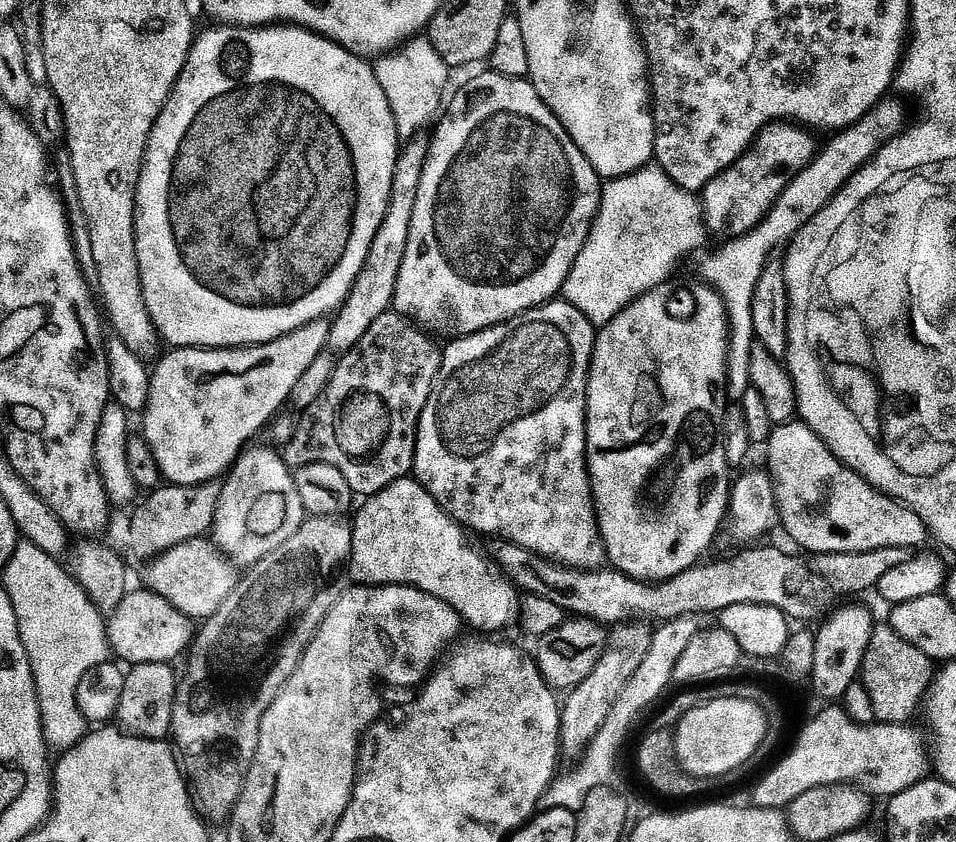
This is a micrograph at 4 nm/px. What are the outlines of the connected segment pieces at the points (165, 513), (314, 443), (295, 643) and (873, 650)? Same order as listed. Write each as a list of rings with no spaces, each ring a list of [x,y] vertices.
[[[208,480],[205,484],[174,484],[160,486],[151,493],[144,509],[132,520],[132,540],[136,548],[147,558],[155,558],[161,552],[187,540],[203,537],[216,518],[216,507],[224,489],[220,480]]]
[[[390,310],[382,314],[382,318],[366,330],[362,342],[343,353],[325,392],[300,416],[300,425],[297,428],[295,425],[287,441],[288,449],[283,449],[284,463],[293,470],[307,464],[334,466],[334,470],[342,470],[342,478],[350,482],[353,493],[360,498],[377,496],[395,480],[405,479],[416,467],[416,431],[440,372],[442,348],[435,342],[425,329],[399,312]]]
[[[333,514],[330,516],[308,516],[304,525],[296,531],[293,536],[286,538],[286,542],[282,542],[282,546],[278,546],[278,550],[274,550],[266,558],[262,558],[257,564],[251,565],[247,569],[248,572],[239,581],[235,581],[232,593],[222,602],[222,606],[218,609],[209,620],[203,621],[201,630],[194,640],[194,647],[191,649],[192,656],[192,672],[193,676],[188,682],[188,689],[179,693],[176,701],[176,709],[172,715],[172,731],[171,735],[176,736],[175,743],[184,750],[183,759],[192,763],[192,772],[190,768],[190,776],[194,781],[194,788],[198,795],[199,803],[204,803],[203,811],[209,812],[212,816],[227,817],[231,813],[232,808],[238,802],[240,791],[244,785],[244,773],[246,766],[251,764],[256,747],[258,746],[258,730],[262,724],[262,714],[266,714],[266,710],[270,710],[270,706],[274,702],[274,698],[278,698],[278,690],[282,690],[282,686],[286,686],[286,682],[290,678],[290,674],[294,674],[294,670],[298,670],[298,662],[302,658],[302,654],[310,646],[310,642],[316,637],[316,631],[322,626],[322,622],[326,618],[326,614],[330,614],[330,610],[334,606],[334,602],[340,597],[341,592],[345,591],[344,576],[346,580],[346,569],[349,567],[352,559],[352,526],[353,521],[347,520],[347,515]]]
[[[877,623],[866,646],[859,679],[870,694],[874,714],[881,724],[908,724],[910,716],[917,713],[934,675],[934,662],[918,646],[910,646],[887,623]]]

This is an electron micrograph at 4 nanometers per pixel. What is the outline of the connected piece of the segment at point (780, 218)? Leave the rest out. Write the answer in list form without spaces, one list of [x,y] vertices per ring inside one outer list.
[[[885,98],[871,108],[857,124],[837,131],[836,136],[828,145],[821,147],[816,155],[812,157],[809,164],[800,171],[786,186],[784,193],[778,198],[778,202],[768,212],[767,216],[760,225],[754,230],[750,230],[741,236],[734,236],[723,241],[721,248],[716,248],[704,261],[700,264],[700,276],[707,287],[720,296],[724,303],[724,308],[728,312],[728,390],[727,399],[740,400],[744,395],[750,392],[750,350],[753,344],[757,343],[754,330],[754,317],[751,307],[754,306],[755,290],[758,287],[758,280],[766,270],[769,261],[777,254],[776,251],[783,249],[797,234],[802,230],[802,226],[806,226],[814,217],[821,212],[822,209],[829,204],[831,200],[848,185],[850,178],[865,164],[871,161],[881,145],[887,144],[893,136],[901,131],[900,122],[903,120],[904,114],[899,106],[892,101],[892,98]]]

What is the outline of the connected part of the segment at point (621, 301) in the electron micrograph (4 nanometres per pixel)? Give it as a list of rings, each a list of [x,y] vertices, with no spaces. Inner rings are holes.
[[[645,166],[629,176],[620,176],[603,185],[600,209],[596,215],[586,246],[574,262],[562,289],[563,299],[574,306],[594,326],[610,323],[638,297],[655,292],[687,252],[692,252],[706,236],[702,223],[702,206],[693,193],[678,187],[658,166]]]

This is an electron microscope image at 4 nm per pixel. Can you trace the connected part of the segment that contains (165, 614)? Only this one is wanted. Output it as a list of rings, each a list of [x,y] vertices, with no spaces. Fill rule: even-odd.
[[[129,590],[122,598],[121,604],[107,617],[106,627],[111,655],[128,666],[150,662],[172,664],[184,651],[185,655],[193,643],[193,621],[178,610],[174,610],[174,606],[166,602],[166,598],[150,590],[143,591]]]

